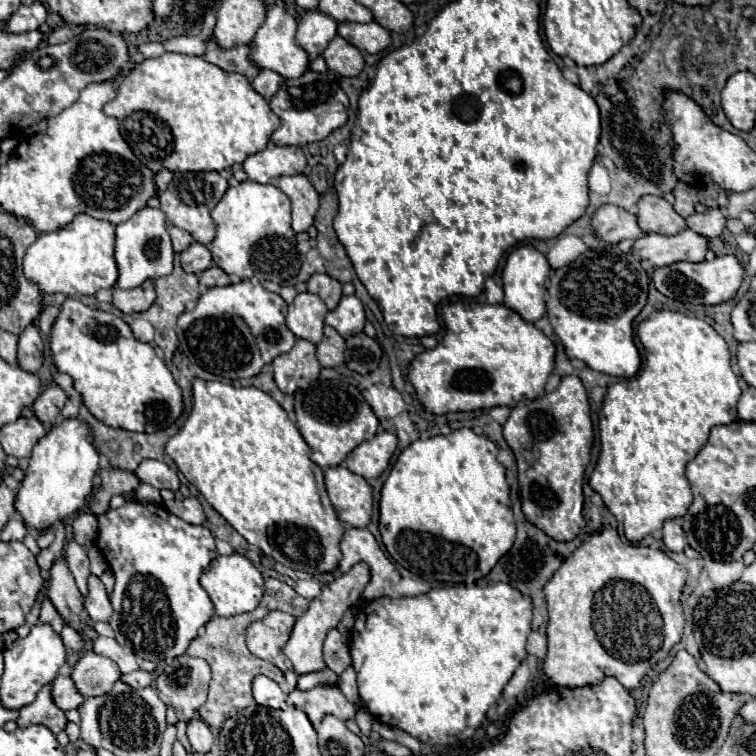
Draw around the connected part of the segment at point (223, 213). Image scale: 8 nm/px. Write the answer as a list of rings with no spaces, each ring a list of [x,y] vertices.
[[[246,180],[230,186],[212,210],[216,238],[212,240],[214,264],[226,274],[240,278],[258,278],[260,282],[288,282],[300,270],[296,236],[290,228],[290,200],[272,184]]]

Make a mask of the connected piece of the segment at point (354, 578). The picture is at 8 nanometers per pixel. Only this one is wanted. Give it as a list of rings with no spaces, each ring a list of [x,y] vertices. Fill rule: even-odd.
[[[364,562],[352,566],[350,572],[340,574],[334,582],[326,584],[322,588],[320,596],[316,596],[310,602],[308,610],[300,618],[296,618],[296,624],[294,624],[292,634],[290,634],[290,640],[284,646],[284,654],[292,662],[296,674],[303,675],[326,668],[326,664],[322,660],[322,644],[324,644],[324,638],[326,638],[326,634],[328,634],[330,628],[336,628],[336,624],[340,622],[342,614],[360,598],[360,594],[364,590],[364,586],[368,584],[368,580],[370,580],[370,568]]]

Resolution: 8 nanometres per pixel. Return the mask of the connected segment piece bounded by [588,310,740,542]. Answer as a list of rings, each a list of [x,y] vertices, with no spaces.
[[[660,310],[640,322],[636,334],[644,346],[646,362],[636,376],[608,386],[600,420],[602,450],[588,480],[590,488],[602,496],[606,508],[624,526],[624,536],[630,542],[640,542],[646,534],[660,530],[664,520],[686,514],[692,504],[686,464],[706,444],[714,426],[730,424],[738,418],[736,402],[740,396],[738,378],[730,366],[728,344],[704,320],[672,310]]]

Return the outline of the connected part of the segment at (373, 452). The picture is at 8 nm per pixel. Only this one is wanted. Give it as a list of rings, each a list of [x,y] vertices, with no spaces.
[[[380,430],[374,440],[362,442],[358,448],[354,448],[344,460],[344,466],[366,480],[378,478],[390,466],[396,446],[398,438],[392,432]]]

